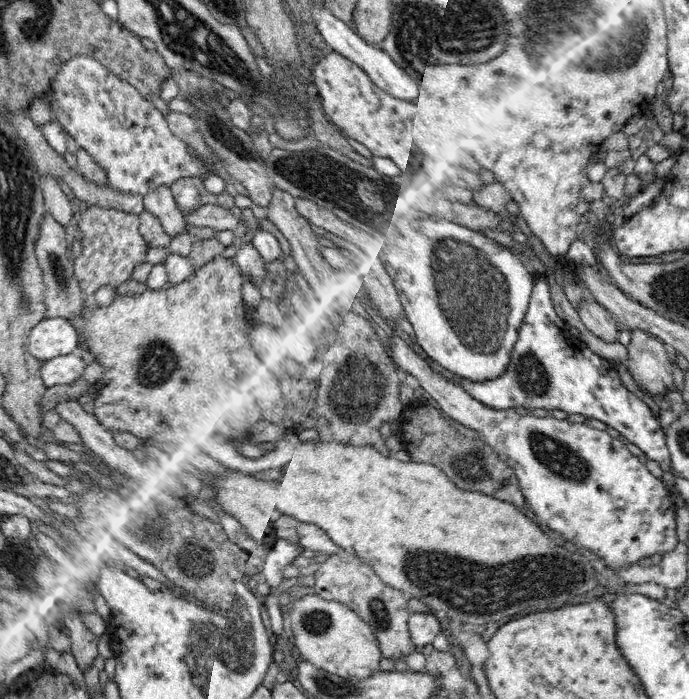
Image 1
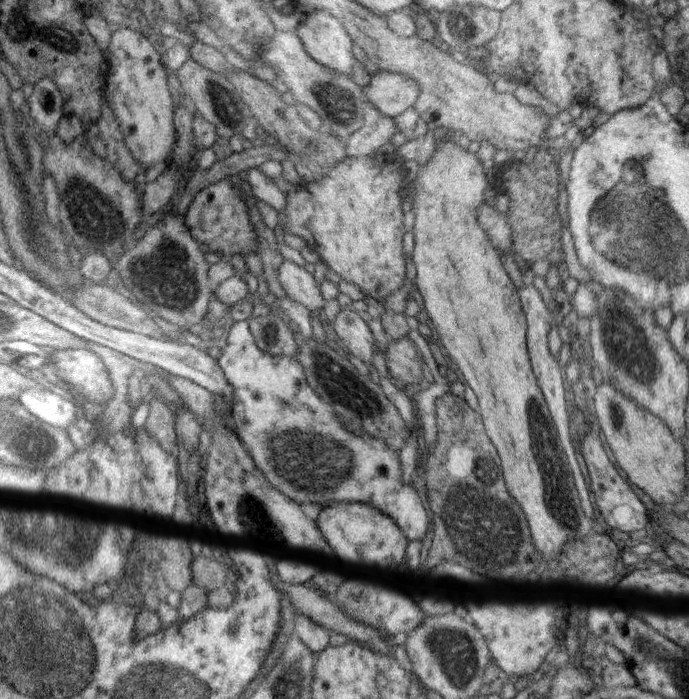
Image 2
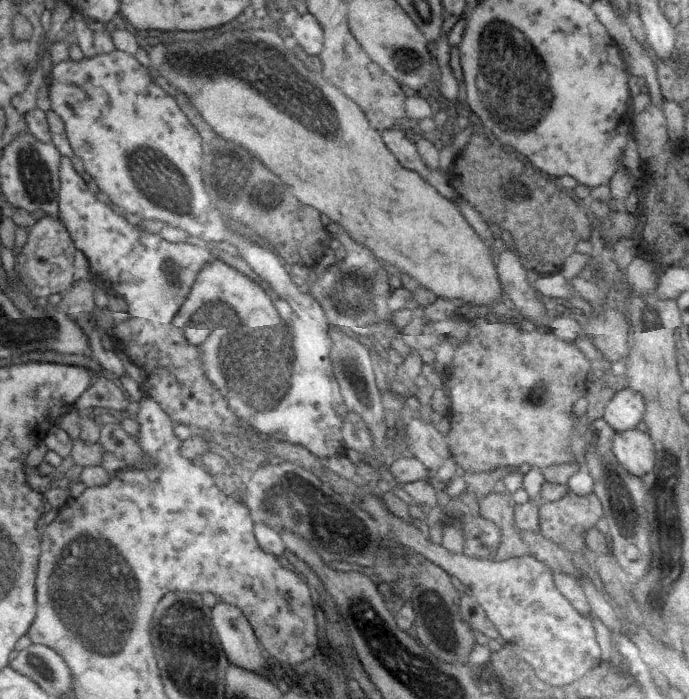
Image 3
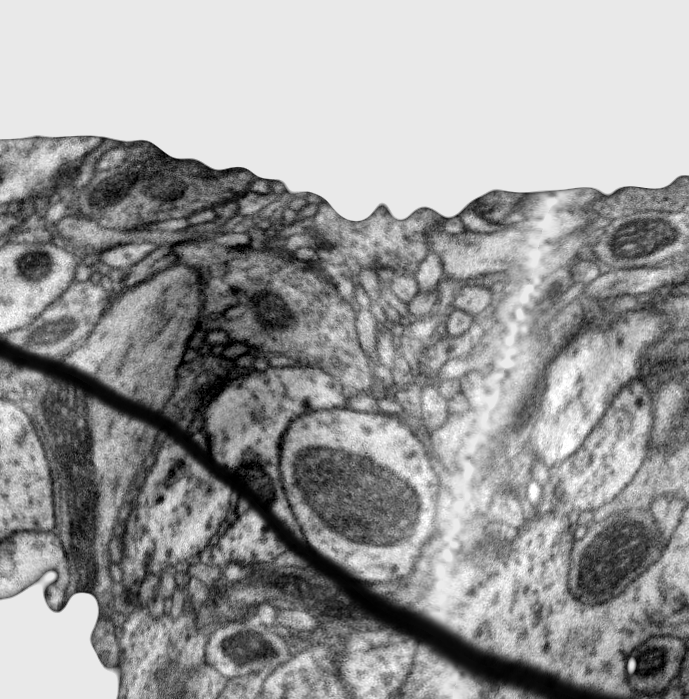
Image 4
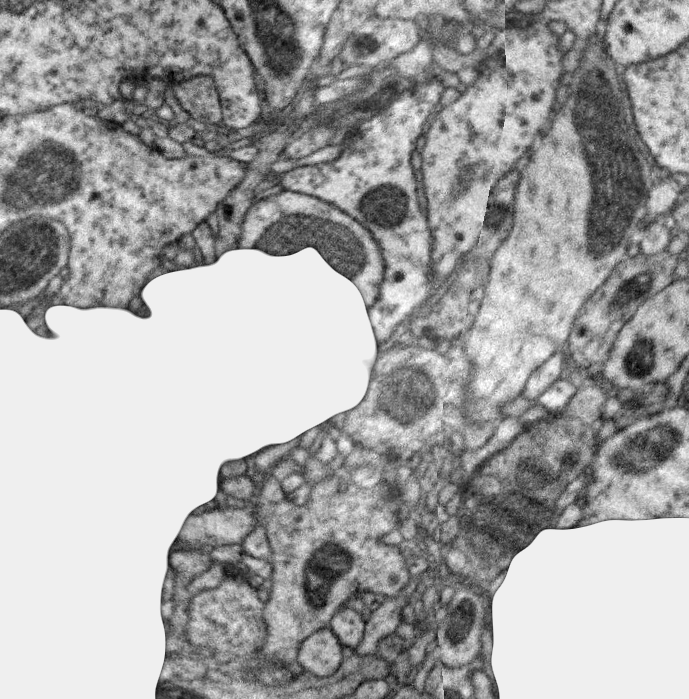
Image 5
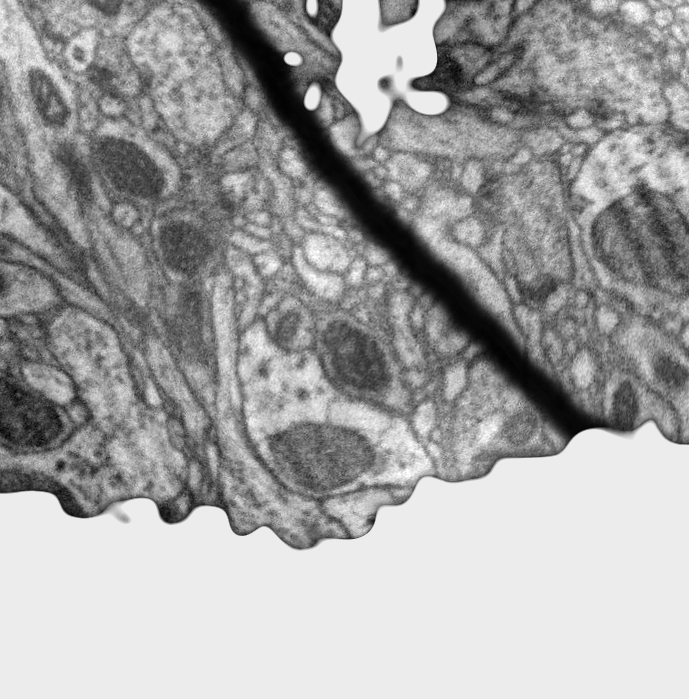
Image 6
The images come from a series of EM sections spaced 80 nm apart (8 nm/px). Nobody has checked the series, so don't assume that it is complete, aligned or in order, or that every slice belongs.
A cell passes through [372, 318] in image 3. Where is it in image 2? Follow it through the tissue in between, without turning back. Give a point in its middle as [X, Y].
[404, 362]

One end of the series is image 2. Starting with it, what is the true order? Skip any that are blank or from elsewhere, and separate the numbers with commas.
2, 6, 3, 1, 5, 4

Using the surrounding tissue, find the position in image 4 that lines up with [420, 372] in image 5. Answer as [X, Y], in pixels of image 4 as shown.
[255, 325]

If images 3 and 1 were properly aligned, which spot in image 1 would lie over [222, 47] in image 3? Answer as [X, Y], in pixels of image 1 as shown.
[509, 599]

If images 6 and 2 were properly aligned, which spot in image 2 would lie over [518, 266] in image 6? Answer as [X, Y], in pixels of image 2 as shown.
[516, 249]

